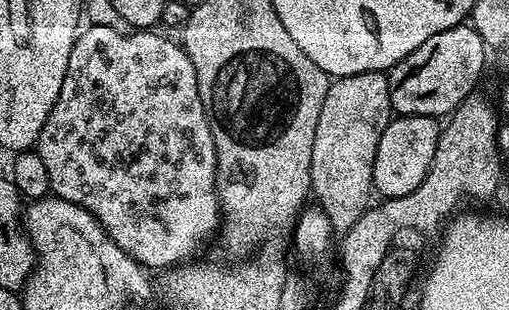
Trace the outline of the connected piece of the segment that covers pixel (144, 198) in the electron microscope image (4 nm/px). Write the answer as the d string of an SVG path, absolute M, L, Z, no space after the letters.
M101 25L87 26L79 34L72 45L72 57L68 57L68 73L64 73L64 85L60 85L60 97L56 97L56 105L40 129L36 150L40 161L44 161L44 169L48 169L51 192L64 201L72 201L88 213L92 213L100 221L100 225L124 249L126 253L147 269L162 267L169 269L193 260L194 255L206 243L210 234L220 227L220 204L218 202L218 154L212 141L212 129L208 121L208 113L204 109L204 101L200 101L200 93L196 85L196 69L192 69L192 61L183 49L181 42L165 39L157 35L154 29L138 29L129 35L116 33L113 29Z

